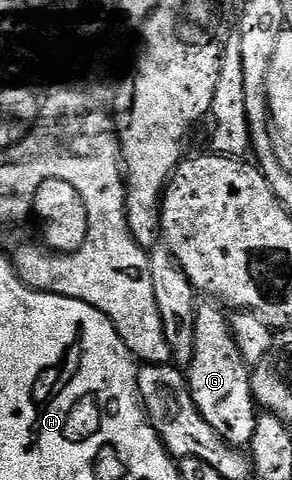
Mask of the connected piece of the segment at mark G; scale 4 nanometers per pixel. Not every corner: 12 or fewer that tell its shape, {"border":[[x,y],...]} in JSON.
{"border":[[195,310],[192,401],[246,449],[260,411],[230,319]]}

